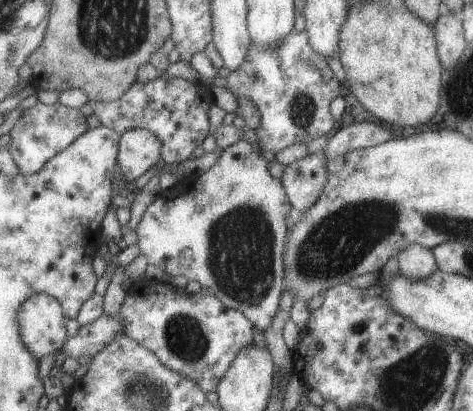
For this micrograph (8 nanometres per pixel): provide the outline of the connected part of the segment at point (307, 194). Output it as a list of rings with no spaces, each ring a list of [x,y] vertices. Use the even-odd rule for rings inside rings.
[[[322,151],[309,154],[285,168],[281,181],[296,218],[309,211],[324,191],[328,180],[327,164]]]

